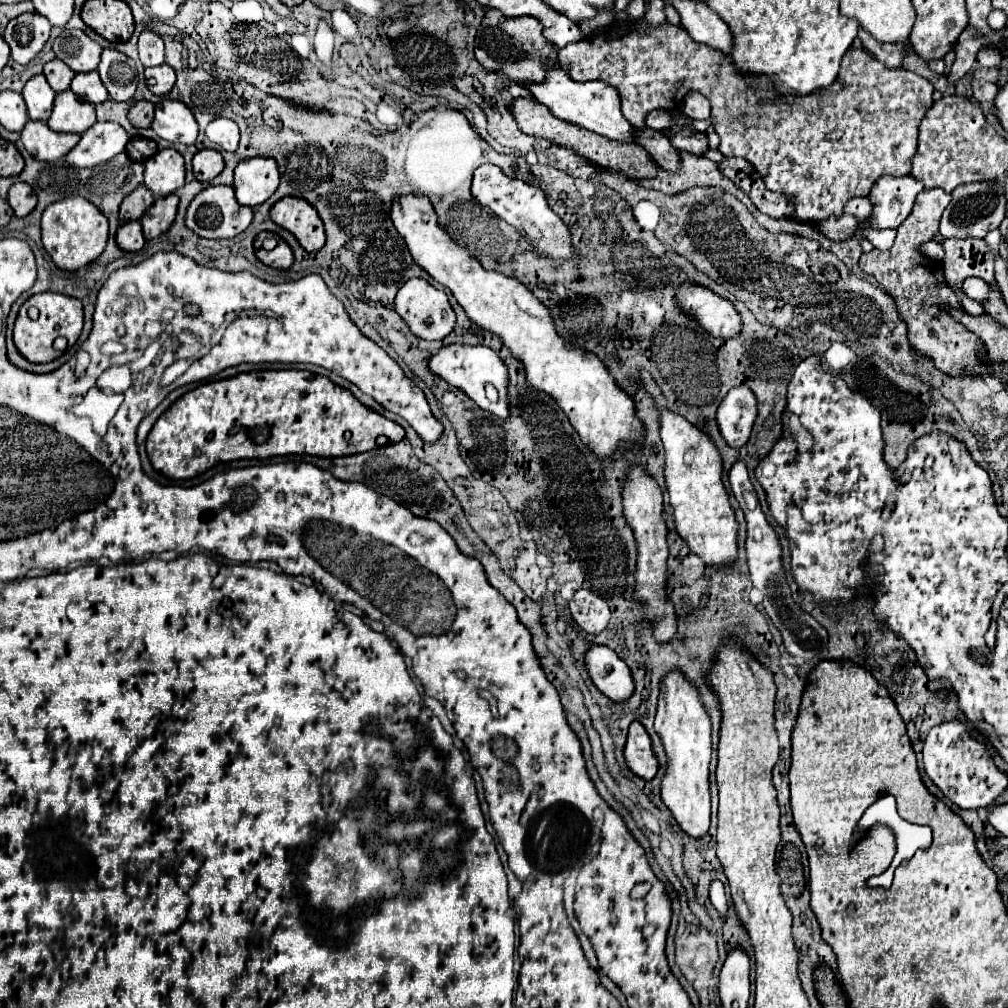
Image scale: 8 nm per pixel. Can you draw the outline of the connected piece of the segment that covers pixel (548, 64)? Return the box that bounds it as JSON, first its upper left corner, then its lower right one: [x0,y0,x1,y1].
[476,9,556,83]

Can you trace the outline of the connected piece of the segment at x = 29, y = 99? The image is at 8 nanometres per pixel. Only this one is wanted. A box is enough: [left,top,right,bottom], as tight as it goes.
[22,75,56,121]

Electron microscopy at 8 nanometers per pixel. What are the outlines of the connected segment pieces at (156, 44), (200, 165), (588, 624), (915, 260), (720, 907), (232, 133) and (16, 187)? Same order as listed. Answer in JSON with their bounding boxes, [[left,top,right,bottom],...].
[[138,31,164,67],[194,149,224,183],[568,589,610,635],[858,189,992,379],[710,879,728,919],[206,119,238,153],[8,183,36,217]]

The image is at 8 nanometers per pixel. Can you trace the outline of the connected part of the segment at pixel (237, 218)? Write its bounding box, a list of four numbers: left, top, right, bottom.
[186,185,254,241]

